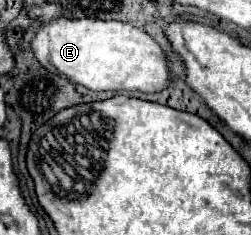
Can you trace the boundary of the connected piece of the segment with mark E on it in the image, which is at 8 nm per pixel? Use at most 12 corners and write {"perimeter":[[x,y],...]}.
{"perimeter":[[60,16],[30,48],[88,90],[172,82],[154,38],[126,22]]}

